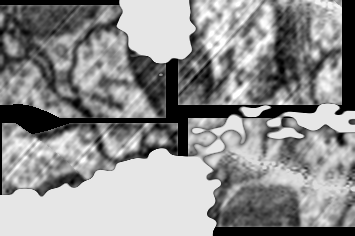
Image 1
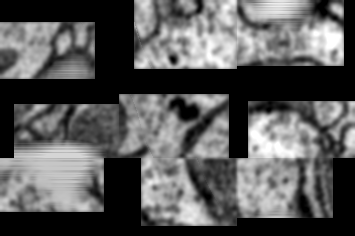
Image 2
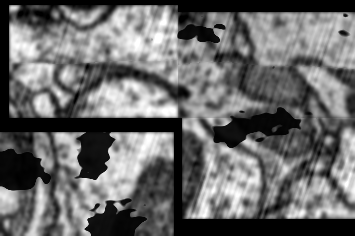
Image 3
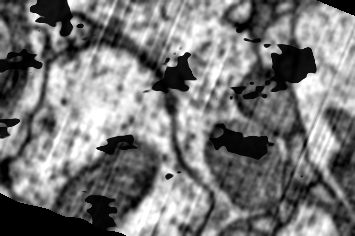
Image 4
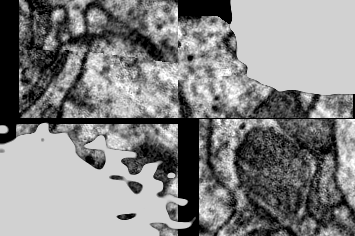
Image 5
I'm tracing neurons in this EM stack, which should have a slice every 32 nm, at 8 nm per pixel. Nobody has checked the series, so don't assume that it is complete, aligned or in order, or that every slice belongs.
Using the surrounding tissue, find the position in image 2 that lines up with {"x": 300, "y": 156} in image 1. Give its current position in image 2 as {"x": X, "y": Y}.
{"x": 89, "y": 59}

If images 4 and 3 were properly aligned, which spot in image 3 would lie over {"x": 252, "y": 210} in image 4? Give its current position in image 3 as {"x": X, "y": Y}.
{"x": 302, "y": 157}

